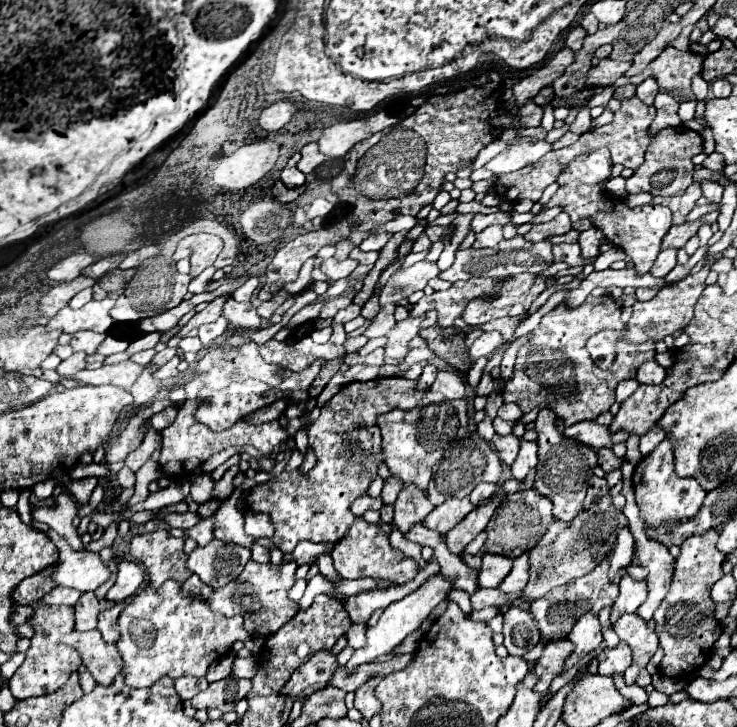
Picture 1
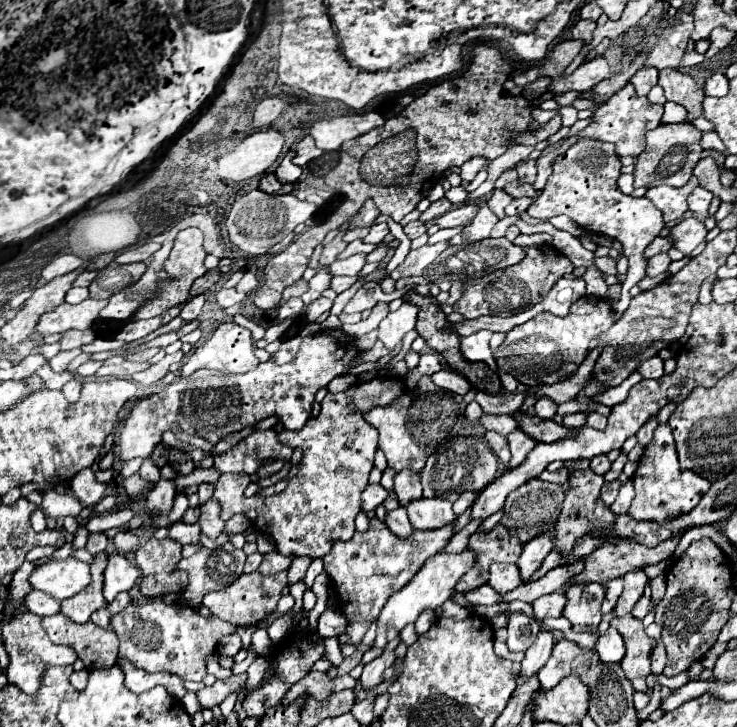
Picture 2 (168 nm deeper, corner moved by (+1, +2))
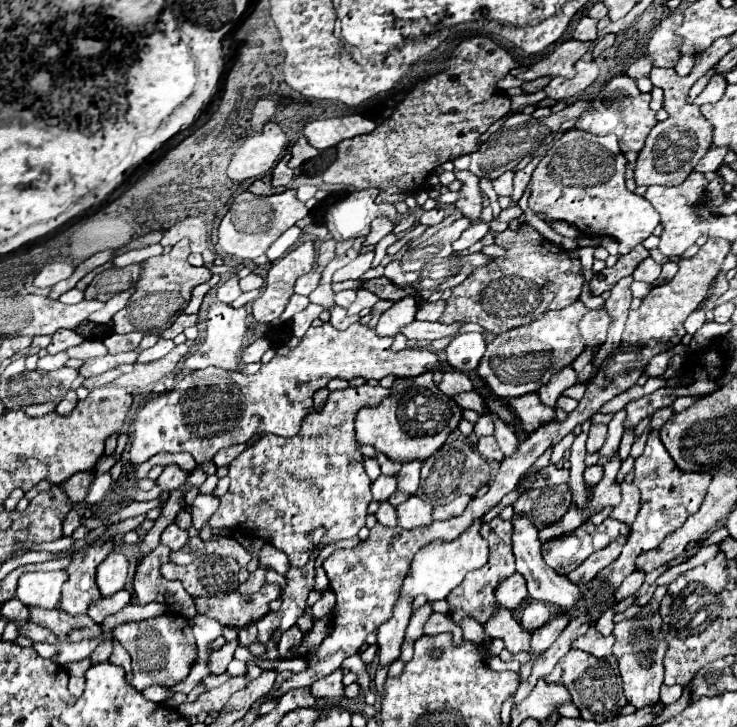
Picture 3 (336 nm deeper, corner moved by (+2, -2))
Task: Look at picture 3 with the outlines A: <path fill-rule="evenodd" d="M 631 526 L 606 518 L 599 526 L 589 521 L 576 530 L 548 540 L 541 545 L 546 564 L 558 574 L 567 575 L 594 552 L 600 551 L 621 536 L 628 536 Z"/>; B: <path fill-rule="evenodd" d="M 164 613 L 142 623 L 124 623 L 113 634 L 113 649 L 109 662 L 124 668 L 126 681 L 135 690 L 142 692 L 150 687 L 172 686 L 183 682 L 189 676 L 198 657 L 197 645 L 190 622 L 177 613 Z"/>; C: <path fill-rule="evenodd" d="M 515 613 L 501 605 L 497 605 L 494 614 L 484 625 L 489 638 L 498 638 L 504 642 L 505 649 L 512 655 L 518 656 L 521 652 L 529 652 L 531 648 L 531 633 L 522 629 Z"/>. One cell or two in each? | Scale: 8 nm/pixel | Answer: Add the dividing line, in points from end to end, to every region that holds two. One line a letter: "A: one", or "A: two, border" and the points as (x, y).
A: one
B: two, border (113, 639), (121, 645), (129, 657), (129, 681)
C: one

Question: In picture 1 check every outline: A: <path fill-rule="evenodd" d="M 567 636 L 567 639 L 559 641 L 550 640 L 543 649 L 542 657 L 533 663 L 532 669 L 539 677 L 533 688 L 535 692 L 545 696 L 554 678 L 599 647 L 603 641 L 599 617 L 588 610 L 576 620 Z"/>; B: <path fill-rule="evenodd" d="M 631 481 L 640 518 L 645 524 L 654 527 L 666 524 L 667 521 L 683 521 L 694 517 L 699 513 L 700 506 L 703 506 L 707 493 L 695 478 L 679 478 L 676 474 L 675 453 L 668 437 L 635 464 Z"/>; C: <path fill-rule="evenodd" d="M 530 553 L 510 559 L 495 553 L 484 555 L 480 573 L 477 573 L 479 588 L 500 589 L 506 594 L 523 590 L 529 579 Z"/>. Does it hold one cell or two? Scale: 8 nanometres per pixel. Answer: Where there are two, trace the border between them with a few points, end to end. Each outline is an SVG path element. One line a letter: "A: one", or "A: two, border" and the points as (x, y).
A: two, border (567, 638), (574, 646), (574, 649), (565, 660), (565, 669)
B: one
C: two, border (513, 559), (512, 567), (499, 583), (499, 588)

